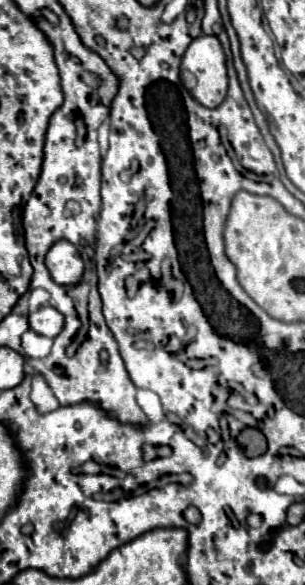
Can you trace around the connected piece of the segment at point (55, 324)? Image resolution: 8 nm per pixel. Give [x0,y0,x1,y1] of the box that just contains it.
[29,307,63,337]

